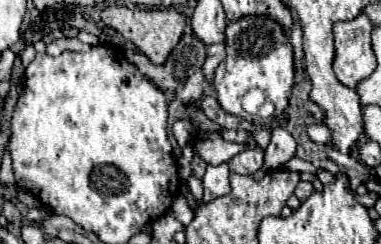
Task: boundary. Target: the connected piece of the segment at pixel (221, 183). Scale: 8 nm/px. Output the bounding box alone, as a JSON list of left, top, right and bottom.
[202,164,230,202]

